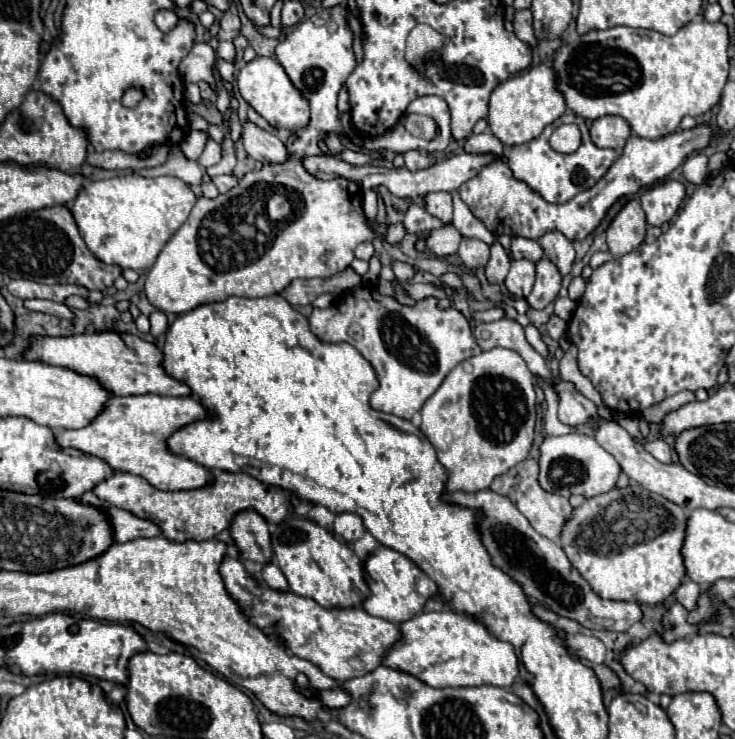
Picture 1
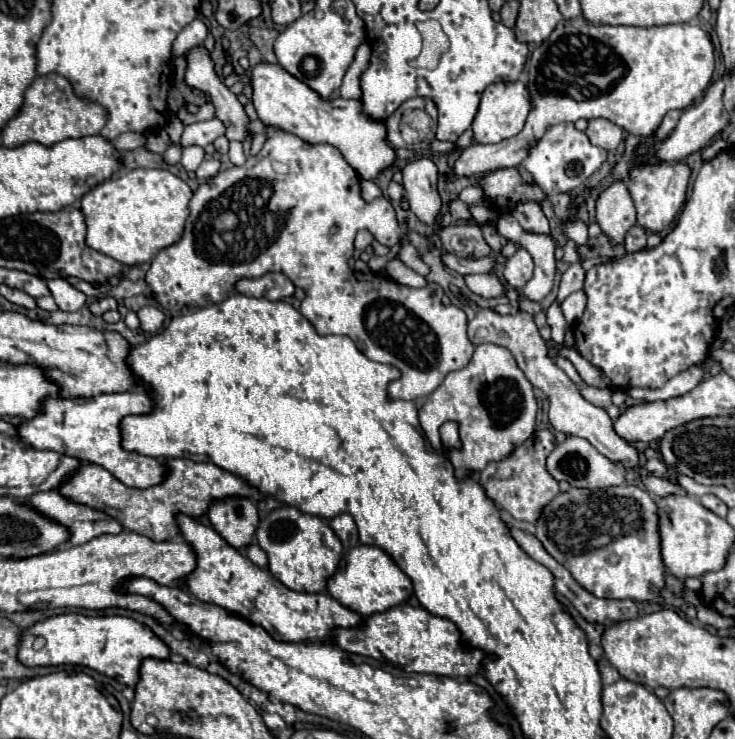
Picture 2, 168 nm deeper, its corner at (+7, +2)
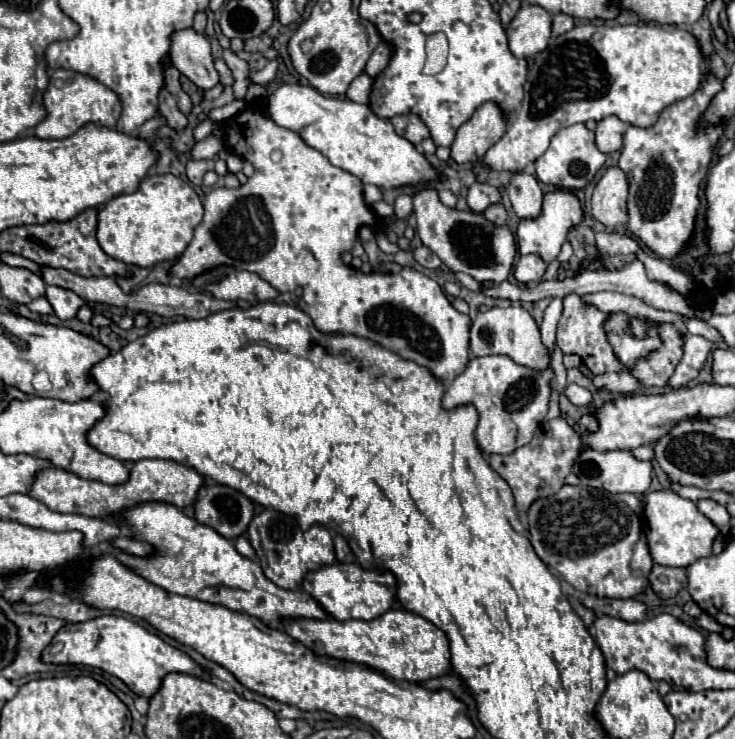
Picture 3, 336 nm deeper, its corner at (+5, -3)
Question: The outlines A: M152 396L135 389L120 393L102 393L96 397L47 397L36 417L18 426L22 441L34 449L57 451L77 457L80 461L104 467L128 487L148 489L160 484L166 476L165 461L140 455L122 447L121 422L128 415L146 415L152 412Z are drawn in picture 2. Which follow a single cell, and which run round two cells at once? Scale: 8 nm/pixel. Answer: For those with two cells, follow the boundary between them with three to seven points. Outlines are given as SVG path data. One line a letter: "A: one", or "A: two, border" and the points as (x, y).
A: one

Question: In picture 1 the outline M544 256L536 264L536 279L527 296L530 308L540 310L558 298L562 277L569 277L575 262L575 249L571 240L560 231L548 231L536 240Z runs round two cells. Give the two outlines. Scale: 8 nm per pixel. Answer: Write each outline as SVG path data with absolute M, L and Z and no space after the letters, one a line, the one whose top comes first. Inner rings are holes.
M548 231L536 241L543 249L544 257L555 263L563 277L569 277L576 260L571 240L567 239L560 231Z
M543 256L536 264L536 279L531 294L527 296L530 308L540 310L558 298L562 278L558 267Z

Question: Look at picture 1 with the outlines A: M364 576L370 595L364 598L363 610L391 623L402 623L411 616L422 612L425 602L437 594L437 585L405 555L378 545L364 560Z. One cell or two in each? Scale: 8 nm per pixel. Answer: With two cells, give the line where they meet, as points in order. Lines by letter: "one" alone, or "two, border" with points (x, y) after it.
A: one

